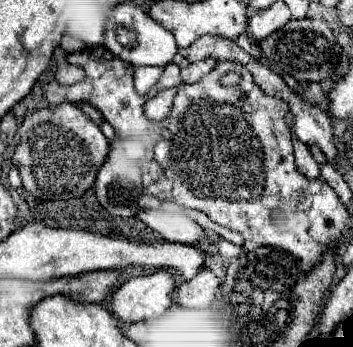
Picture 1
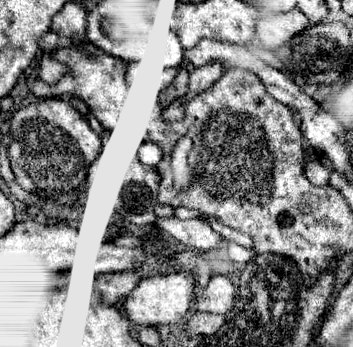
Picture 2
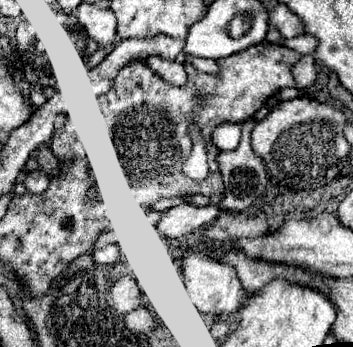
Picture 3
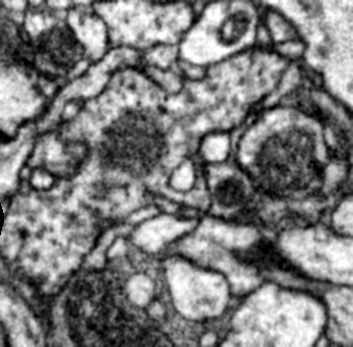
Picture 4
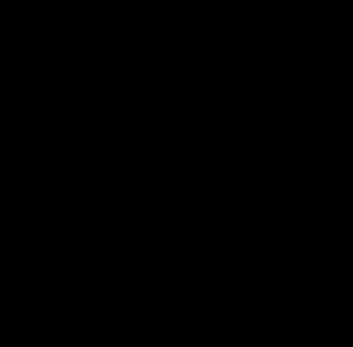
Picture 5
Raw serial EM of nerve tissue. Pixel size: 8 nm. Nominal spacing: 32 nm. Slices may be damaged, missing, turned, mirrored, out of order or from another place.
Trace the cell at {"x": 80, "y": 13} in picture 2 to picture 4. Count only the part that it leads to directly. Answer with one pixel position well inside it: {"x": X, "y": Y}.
{"x": 280, "y": 30}

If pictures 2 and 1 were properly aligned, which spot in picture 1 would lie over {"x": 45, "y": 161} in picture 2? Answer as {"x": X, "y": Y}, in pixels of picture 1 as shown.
{"x": 55, "y": 165}

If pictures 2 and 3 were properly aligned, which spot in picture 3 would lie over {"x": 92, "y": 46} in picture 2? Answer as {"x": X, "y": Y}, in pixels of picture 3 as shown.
{"x": 258, "y": 45}

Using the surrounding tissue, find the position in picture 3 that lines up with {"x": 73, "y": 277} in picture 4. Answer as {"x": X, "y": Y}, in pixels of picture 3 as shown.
{"x": 62, "y": 282}

